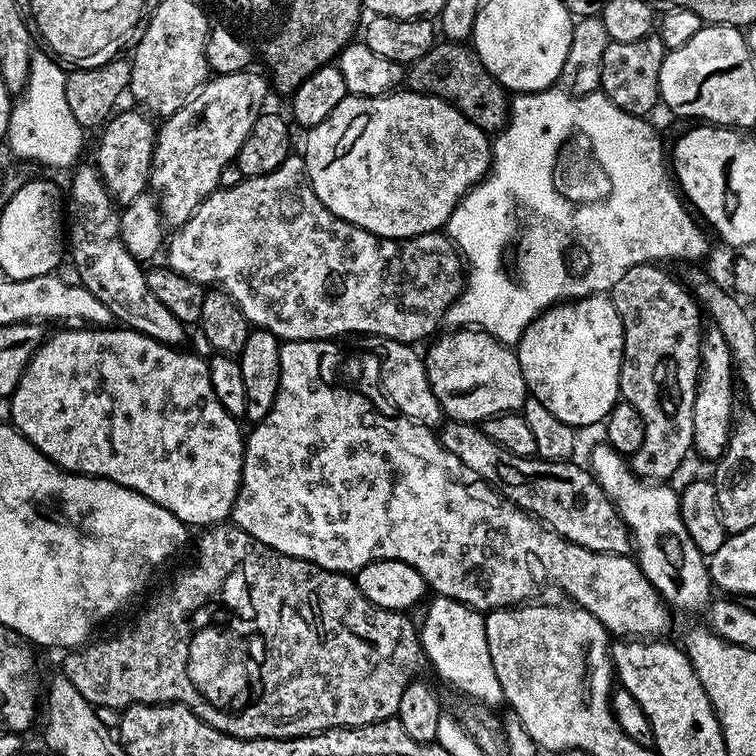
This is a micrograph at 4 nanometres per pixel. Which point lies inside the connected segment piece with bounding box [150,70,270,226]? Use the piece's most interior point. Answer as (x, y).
(194, 145)

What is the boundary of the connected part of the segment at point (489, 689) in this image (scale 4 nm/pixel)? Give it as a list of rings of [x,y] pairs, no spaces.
[[[437,595],[435,599],[424,616],[424,625],[421,623],[418,628],[427,663],[432,663],[442,679],[449,680],[473,701],[499,705],[504,695],[494,674],[494,662],[490,662],[490,646],[486,646],[485,613],[449,596]]]

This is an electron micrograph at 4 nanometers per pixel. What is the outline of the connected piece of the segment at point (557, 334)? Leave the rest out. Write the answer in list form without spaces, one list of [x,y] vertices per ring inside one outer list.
[[[597,294],[581,296],[578,300],[569,300],[547,308],[522,334],[520,343],[514,351],[522,366],[522,378],[526,382],[531,399],[542,402],[554,418],[562,418],[569,426],[577,430],[599,425],[607,420],[612,407],[621,399],[620,371],[624,361],[624,331],[622,318],[614,306],[611,295]]]

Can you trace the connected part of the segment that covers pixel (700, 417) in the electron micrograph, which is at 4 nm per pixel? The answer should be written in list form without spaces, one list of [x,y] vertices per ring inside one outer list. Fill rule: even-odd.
[[[715,326],[709,328],[709,332],[707,329],[700,341],[700,379],[696,385],[696,397],[694,398],[692,446],[695,455],[719,461],[728,451],[728,443],[732,437],[734,417],[737,415],[736,388],[738,392],[738,380],[734,375],[732,351],[726,338],[722,338],[722,330]]]

